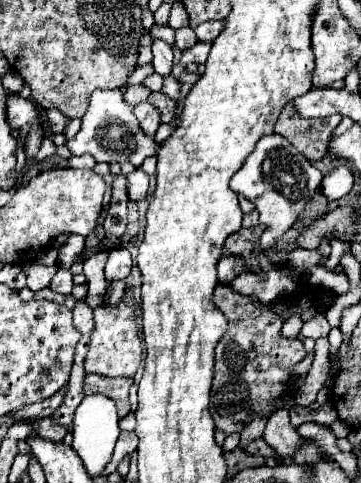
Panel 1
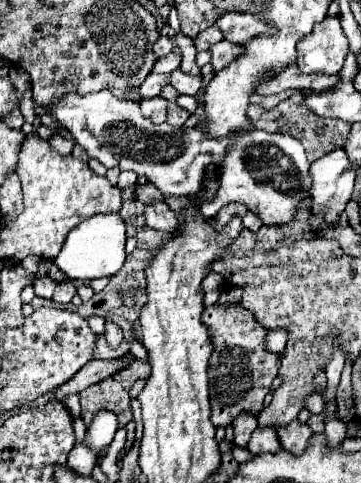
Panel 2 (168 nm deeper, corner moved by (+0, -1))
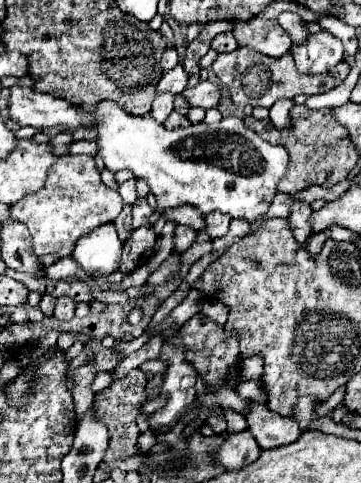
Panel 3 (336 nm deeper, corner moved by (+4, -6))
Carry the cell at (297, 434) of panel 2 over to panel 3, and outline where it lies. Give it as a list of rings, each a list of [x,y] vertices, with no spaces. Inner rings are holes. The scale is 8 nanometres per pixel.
[[[252,402],[244,418],[248,422],[248,432],[256,438],[262,450],[290,444],[302,434],[294,418],[282,418],[260,402]]]

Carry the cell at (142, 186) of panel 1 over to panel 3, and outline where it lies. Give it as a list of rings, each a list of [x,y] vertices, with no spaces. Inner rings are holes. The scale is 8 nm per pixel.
[[[176,226],[176,236],[174,236],[174,250],[184,252],[188,250],[196,240],[196,230],[190,226]]]

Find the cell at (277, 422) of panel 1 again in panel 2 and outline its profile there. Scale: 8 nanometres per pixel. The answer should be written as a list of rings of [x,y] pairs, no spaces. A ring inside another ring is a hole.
[[[264,427],[264,429],[256,429],[252,433],[252,439],[248,443],[248,451],[254,453],[254,455],[260,455],[260,453],[278,453],[282,451],[282,445],[278,441],[278,433],[274,427]]]

